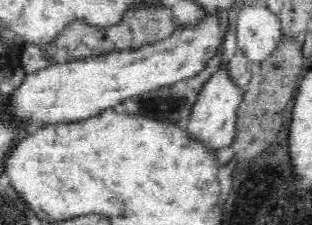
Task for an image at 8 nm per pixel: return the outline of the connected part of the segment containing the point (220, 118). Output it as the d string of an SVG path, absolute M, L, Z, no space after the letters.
M230 31L226 33L226 40L222 45L222 57L218 69L211 73L206 83L203 83L202 89L198 94L196 103L192 107L190 123L188 123L188 133L198 139L205 141L212 148L221 149L230 146L232 139L236 137L236 127L238 127L238 107L242 103L245 88L236 84L230 77L230 59L236 55L238 40L236 33Z

